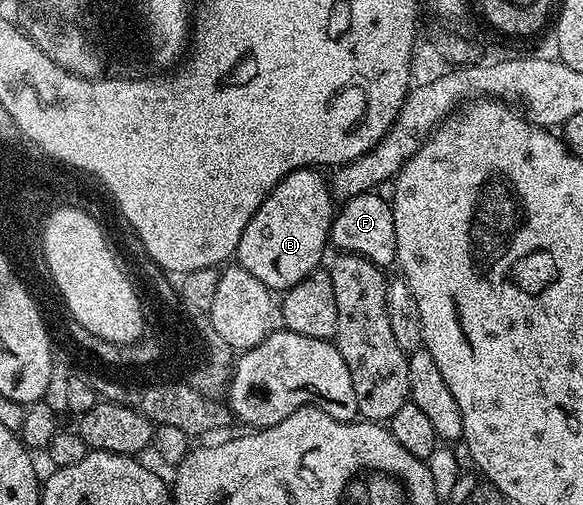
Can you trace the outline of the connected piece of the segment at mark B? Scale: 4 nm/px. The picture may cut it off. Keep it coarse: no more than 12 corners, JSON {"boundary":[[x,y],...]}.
{"boundary":[[316,169],[279,183],[235,262],[283,293],[321,266],[334,196]]}

